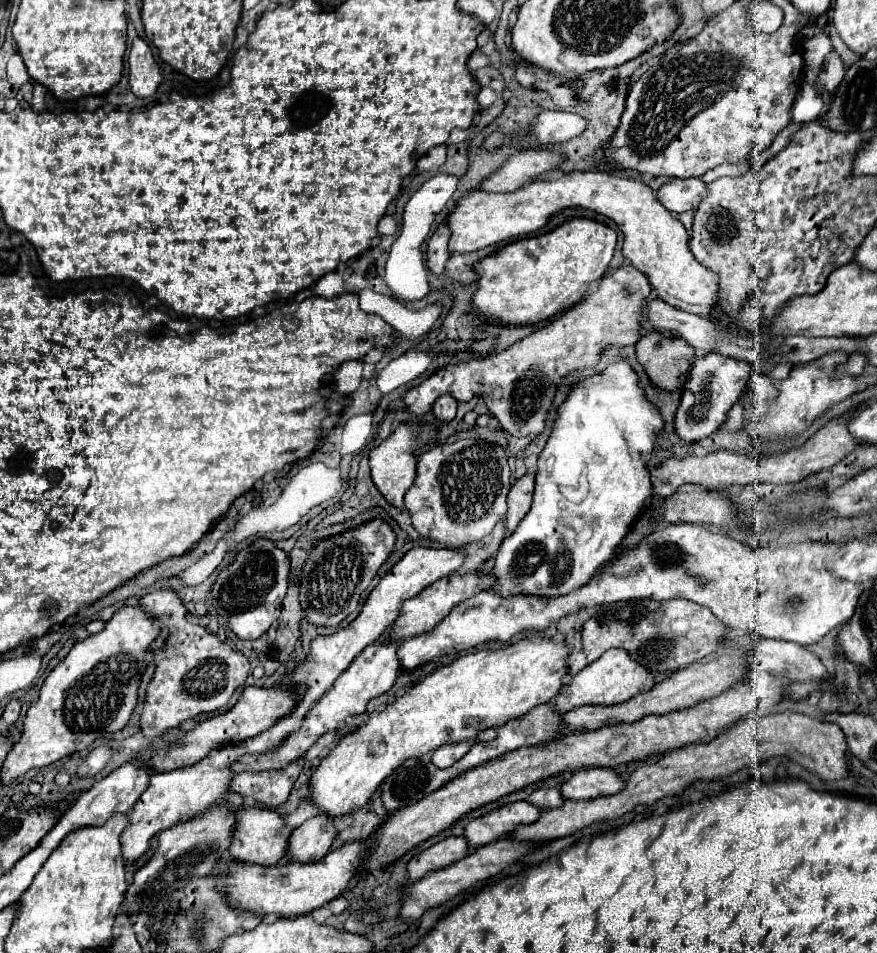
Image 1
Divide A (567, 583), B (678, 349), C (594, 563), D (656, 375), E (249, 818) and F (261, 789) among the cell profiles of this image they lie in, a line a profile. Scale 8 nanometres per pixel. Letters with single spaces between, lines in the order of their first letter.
A C
B D
E
F

